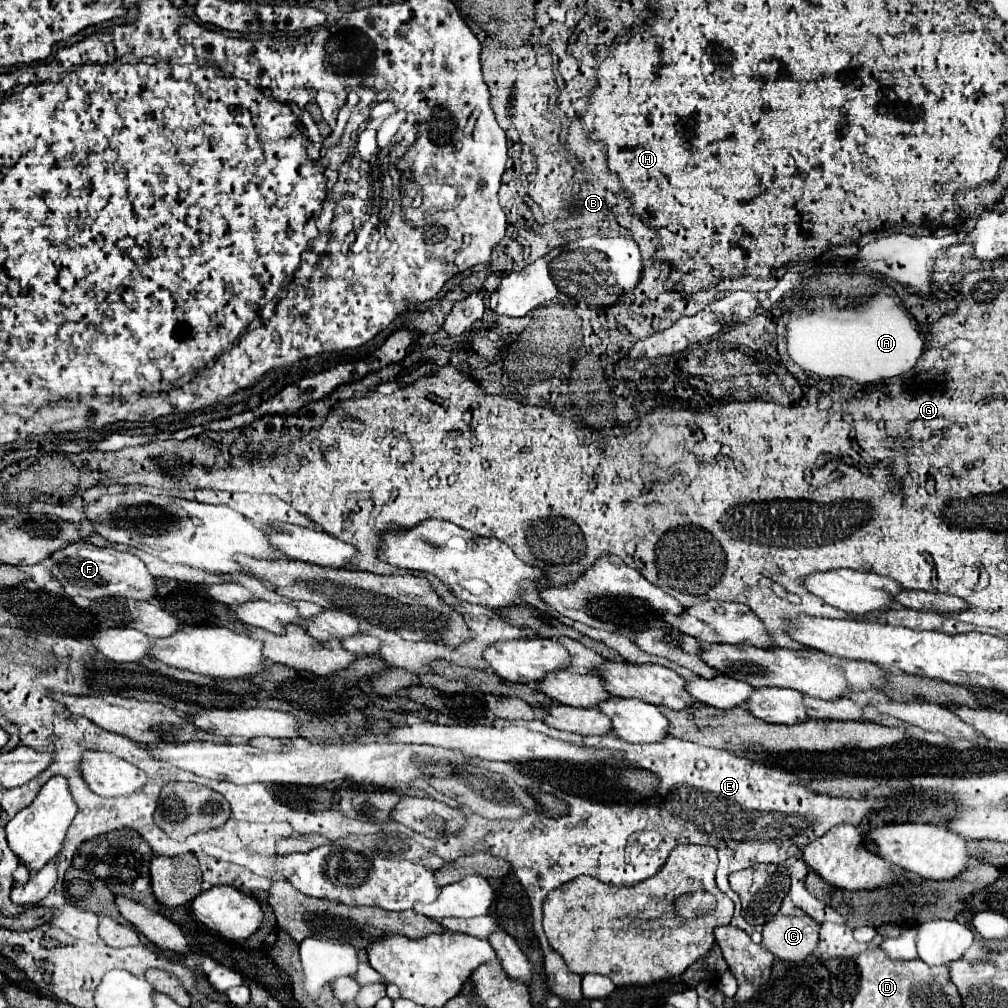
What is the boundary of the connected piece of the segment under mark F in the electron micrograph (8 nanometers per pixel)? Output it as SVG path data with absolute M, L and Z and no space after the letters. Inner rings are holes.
M72 542L70 546L54 552L44 564L50 568L52 576L62 584L68 596L82 596L88 600L98 600L106 596L148 600L156 592L156 582L146 570L144 562L130 552L100 548L88 542Z

